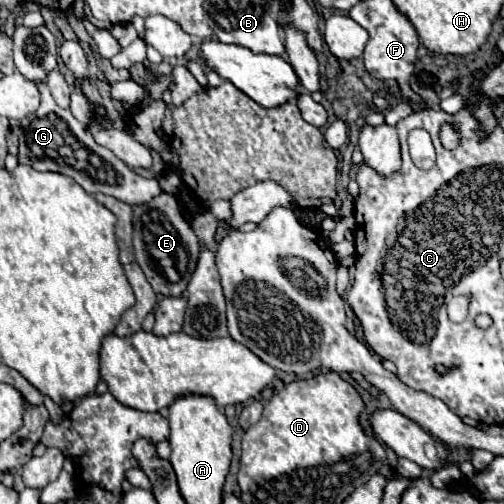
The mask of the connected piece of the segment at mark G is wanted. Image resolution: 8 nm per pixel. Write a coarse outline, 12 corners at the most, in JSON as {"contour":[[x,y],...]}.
{"contour":[[40,85],[18,163],[130,207],[162,193]]}

